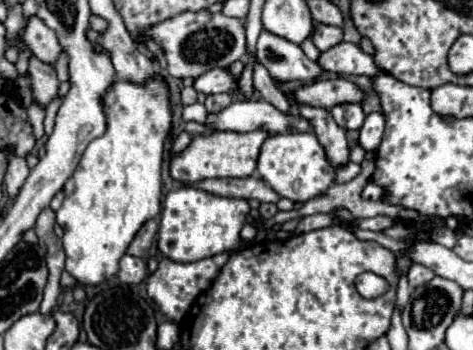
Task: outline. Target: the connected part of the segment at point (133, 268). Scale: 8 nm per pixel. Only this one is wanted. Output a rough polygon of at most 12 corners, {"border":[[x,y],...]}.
{"border":[[125,254],[117,278],[139,284],[147,274],[143,258]]}

